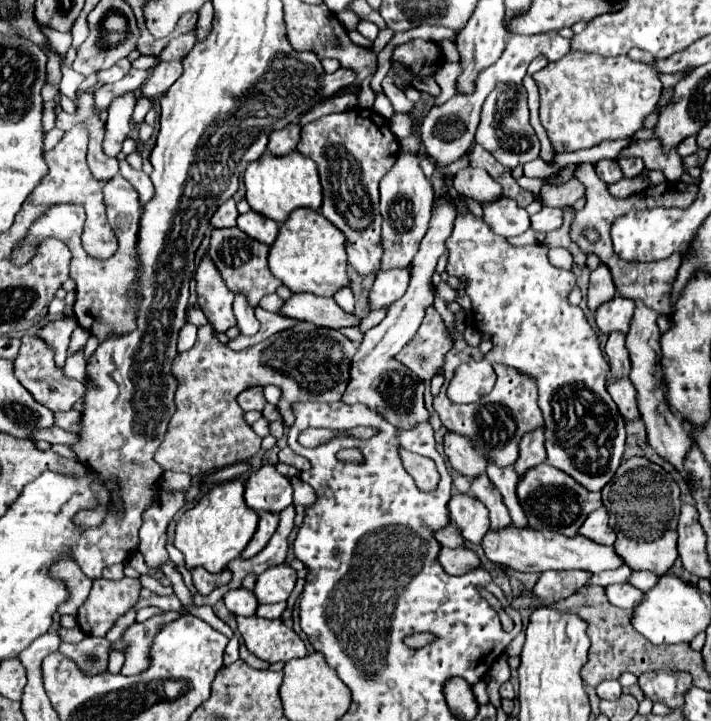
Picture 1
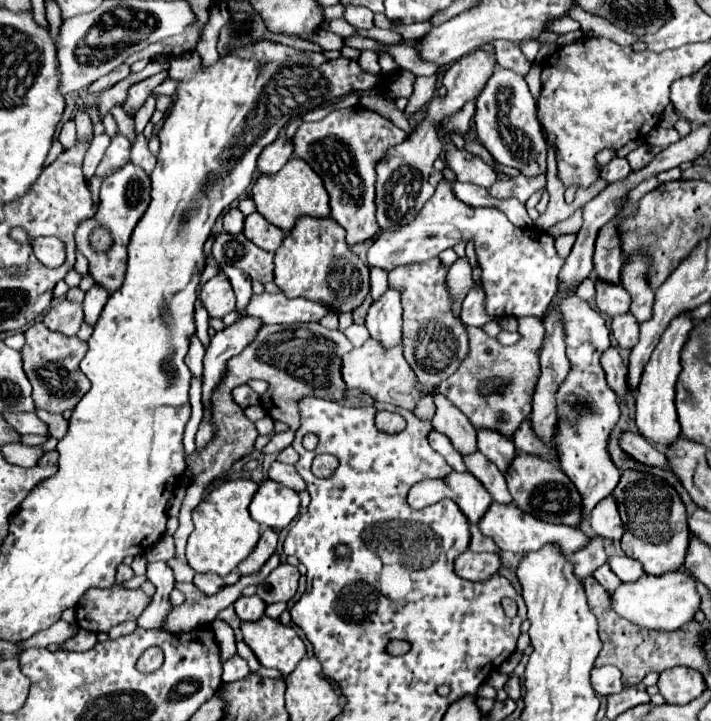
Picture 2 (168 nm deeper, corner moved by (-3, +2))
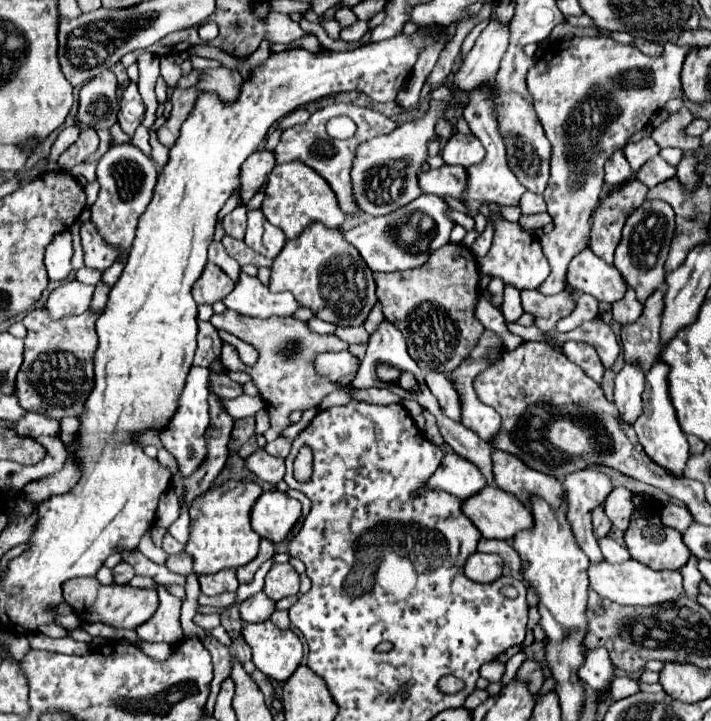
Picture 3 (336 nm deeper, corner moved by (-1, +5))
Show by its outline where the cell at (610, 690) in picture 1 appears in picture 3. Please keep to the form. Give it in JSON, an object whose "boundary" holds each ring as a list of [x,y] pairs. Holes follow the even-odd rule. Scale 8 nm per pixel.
{"boundary":[[[604,647],[586,649],[586,659],[578,669],[578,677],[596,691],[610,687],[614,679],[614,665],[608,657],[608,651]]]}

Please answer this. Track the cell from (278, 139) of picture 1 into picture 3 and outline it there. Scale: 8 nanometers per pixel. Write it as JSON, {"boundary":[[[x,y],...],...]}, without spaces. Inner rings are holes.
{"boundary":[[[258,149],[254,155],[250,155],[250,159],[246,159],[246,163],[242,165],[242,187],[240,187],[242,205],[246,205],[256,195],[256,191],[264,185],[274,165],[276,165],[274,153],[264,149]]]}

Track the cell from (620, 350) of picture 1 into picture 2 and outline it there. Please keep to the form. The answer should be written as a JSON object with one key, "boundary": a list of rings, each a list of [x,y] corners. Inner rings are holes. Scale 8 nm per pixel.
{"boundary":[[[630,312],[616,316],[612,320],[612,336],[614,336],[614,342],[616,342],[618,348],[632,350],[632,346],[636,346],[636,338],[638,338],[636,318]]]}

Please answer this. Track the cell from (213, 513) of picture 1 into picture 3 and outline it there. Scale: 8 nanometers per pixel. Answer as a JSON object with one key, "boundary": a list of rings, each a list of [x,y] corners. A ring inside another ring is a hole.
{"boundary":[[[226,481],[224,485],[212,487],[200,495],[190,507],[190,541],[186,551],[192,555],[192,565],[196,575],[218,573],[228,567],[242,567],[258,555],[260,537],[250,527],[250,511],[256,499],[262,495],[258,483]]]}

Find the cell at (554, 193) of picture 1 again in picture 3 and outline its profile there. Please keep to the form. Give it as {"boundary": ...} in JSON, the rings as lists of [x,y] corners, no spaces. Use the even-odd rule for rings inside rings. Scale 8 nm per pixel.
{"boundary":[[[526,193],[520,201],[520,211],[522,215],[530,215],[530,213],[540,213],[546,211],[546,201],[542,195],[534,195],[534,193]]]}

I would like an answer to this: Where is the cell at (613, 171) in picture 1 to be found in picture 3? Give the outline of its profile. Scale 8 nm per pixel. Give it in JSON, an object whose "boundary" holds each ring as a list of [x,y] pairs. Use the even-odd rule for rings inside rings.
{"boundary":[[[616,151],[608,161],[606,161],[606,185],[620,185],[626,179],[632,177],[632,169],[624,157],[622,151]]]}

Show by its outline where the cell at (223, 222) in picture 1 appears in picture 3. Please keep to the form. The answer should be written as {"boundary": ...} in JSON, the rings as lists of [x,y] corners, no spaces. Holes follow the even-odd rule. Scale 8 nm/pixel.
{"boundary":[[[238,205],[232,213],[228,213],[224,217],[224,229],[226,229],[226,235],[234,237],[234,239],[244,239],[244,233],[246,233],[246,207]]]}

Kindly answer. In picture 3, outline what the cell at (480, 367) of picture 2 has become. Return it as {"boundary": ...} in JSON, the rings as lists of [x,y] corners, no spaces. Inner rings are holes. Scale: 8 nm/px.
{"boundary":[[[568,289],[554,297],[540,295],[538,291],[520,291],[520,297],[524,311],[536,317],[536,325],[544,333],[554,329],[562,317],[568,317],[576,309],[576,297]]]}

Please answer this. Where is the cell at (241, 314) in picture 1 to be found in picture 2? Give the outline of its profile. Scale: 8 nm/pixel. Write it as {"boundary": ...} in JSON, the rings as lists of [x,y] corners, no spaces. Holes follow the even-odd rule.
{"boundary":[[[222,266],[222,272],[228,276],[228,280],[234,286],[234,292],[236,292],[236,298],[238,298],[236,312],[240,316],[244,316],[244,306],[248,306],[248,302],[252,298],[252,282],[242,270],[238,270],[234,266]]]}

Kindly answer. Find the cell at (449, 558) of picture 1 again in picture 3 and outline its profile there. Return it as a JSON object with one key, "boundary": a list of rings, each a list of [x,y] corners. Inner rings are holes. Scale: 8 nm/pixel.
{"boundary":[[[474,553],[468,557],[466,567],[464,567],[464,573],[468,579],[482,581],[482,583],[490,583],[498,579],[502,571],[504,571],[502,557],[494,553]]]}

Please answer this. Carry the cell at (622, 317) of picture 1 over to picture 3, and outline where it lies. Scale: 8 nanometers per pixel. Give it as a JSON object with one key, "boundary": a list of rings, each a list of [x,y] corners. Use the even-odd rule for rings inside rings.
{"boundary":[[[590,249],[580,251],[570,261],[566,281],[574,291],[588,293],[604,303],[614,303],[626,293],[626,281],[618,269],[598,259]]]}

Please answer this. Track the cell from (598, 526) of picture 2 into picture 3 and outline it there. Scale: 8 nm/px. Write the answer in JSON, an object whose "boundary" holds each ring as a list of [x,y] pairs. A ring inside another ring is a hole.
{"boundary":[[[616,487],[608,497],[606,497],[606,515],[610,517],[612,525],[616,525],[618,529],[626,531],[628,525],[630,525],[630,519],[636,511],[636,505],[634,505],[634,497],[636,493],[628,491],[626,487]]]}

